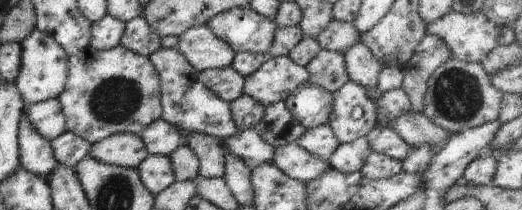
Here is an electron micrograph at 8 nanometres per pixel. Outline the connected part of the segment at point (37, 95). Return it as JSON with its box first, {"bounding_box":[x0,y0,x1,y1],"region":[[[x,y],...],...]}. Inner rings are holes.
{"bounding_box":[16,29,67,104],"region":[[[34,29],[22,42],[21,67],[16,78],[18,92],[24,104],[36,104],[48,99],[56,99],[65,87],[67,76],[67,52],[48,34]]]}

